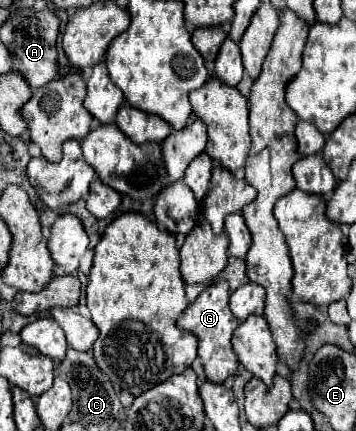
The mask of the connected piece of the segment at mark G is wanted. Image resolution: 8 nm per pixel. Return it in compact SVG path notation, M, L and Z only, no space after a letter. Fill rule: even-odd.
M214 281L208 285L208 289L204 293L198 295L198 299L194 303L188 305L184 315L178 319L178 327L182 331L196 335L196 339L198 339L198 357L202 359L204 375L206 375L208 383L224 383L230 375L236 375L238 365L240 365L238 355L232 347L232 333L238 327L238 319L232 315L230 307L228 307L228 299L230 299L228 285L224 281L222 283Z

